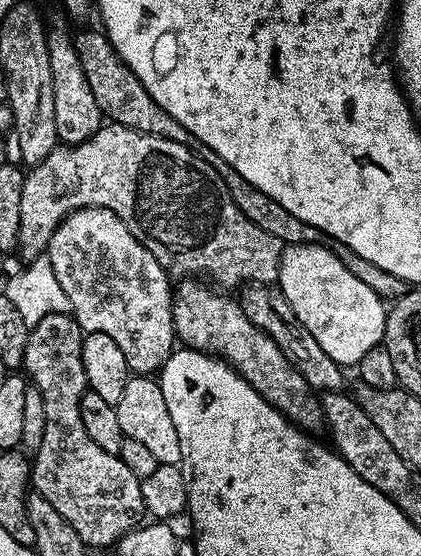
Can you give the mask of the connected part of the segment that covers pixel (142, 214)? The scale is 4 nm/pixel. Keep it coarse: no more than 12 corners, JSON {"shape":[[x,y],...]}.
{"shape":[[103,123],[24,176],[16,246],[115,213],[171,278],[277,282],[284,248],[188,147]]}

